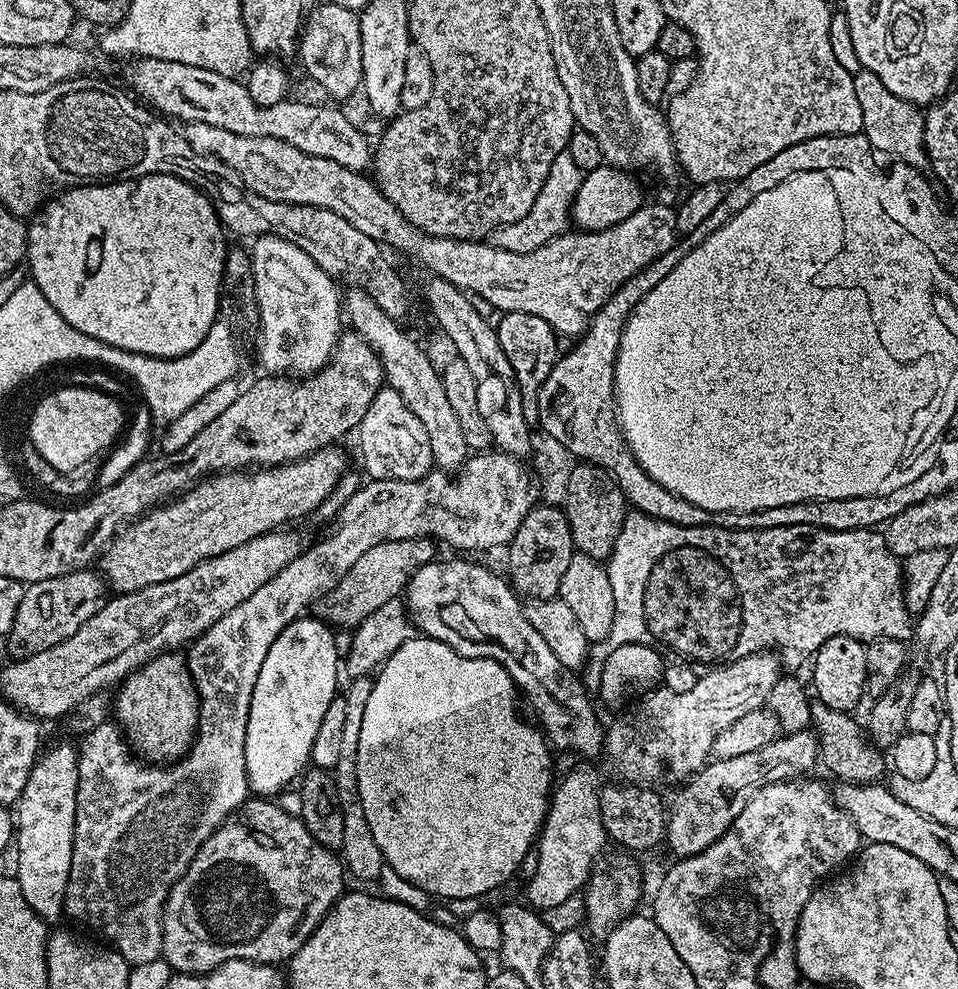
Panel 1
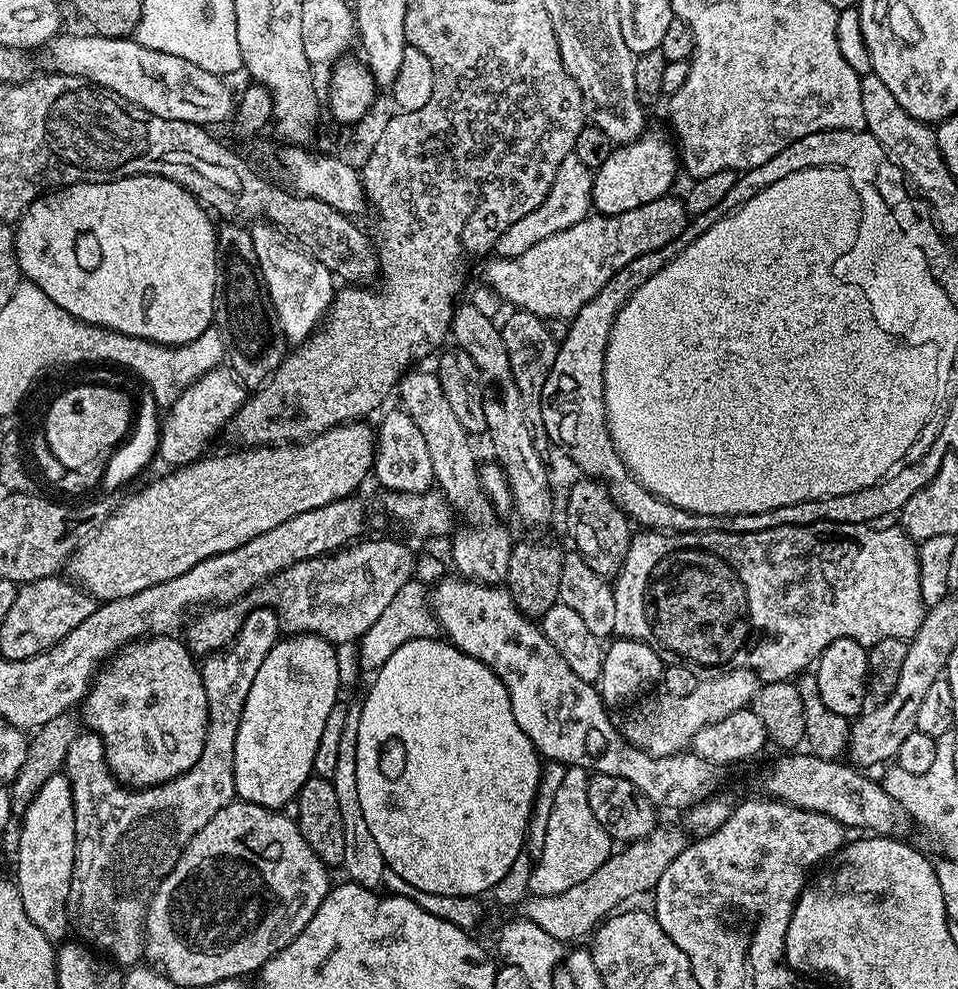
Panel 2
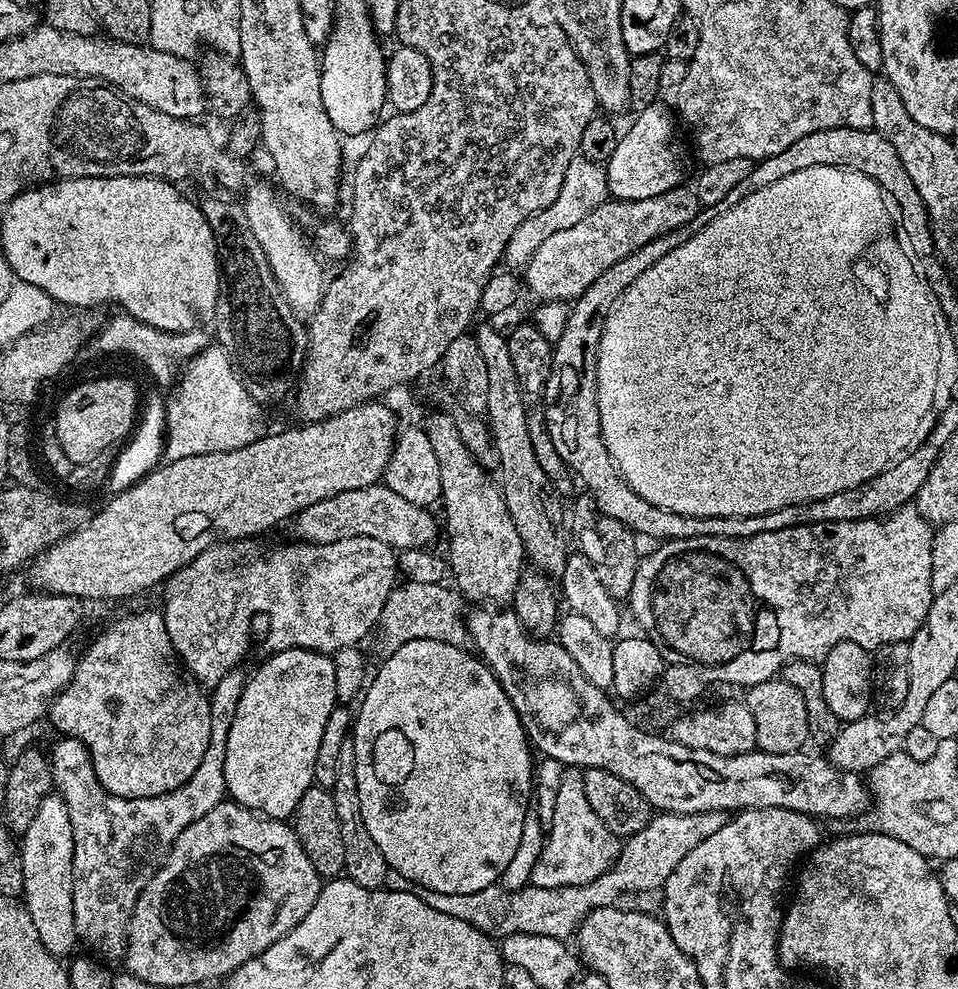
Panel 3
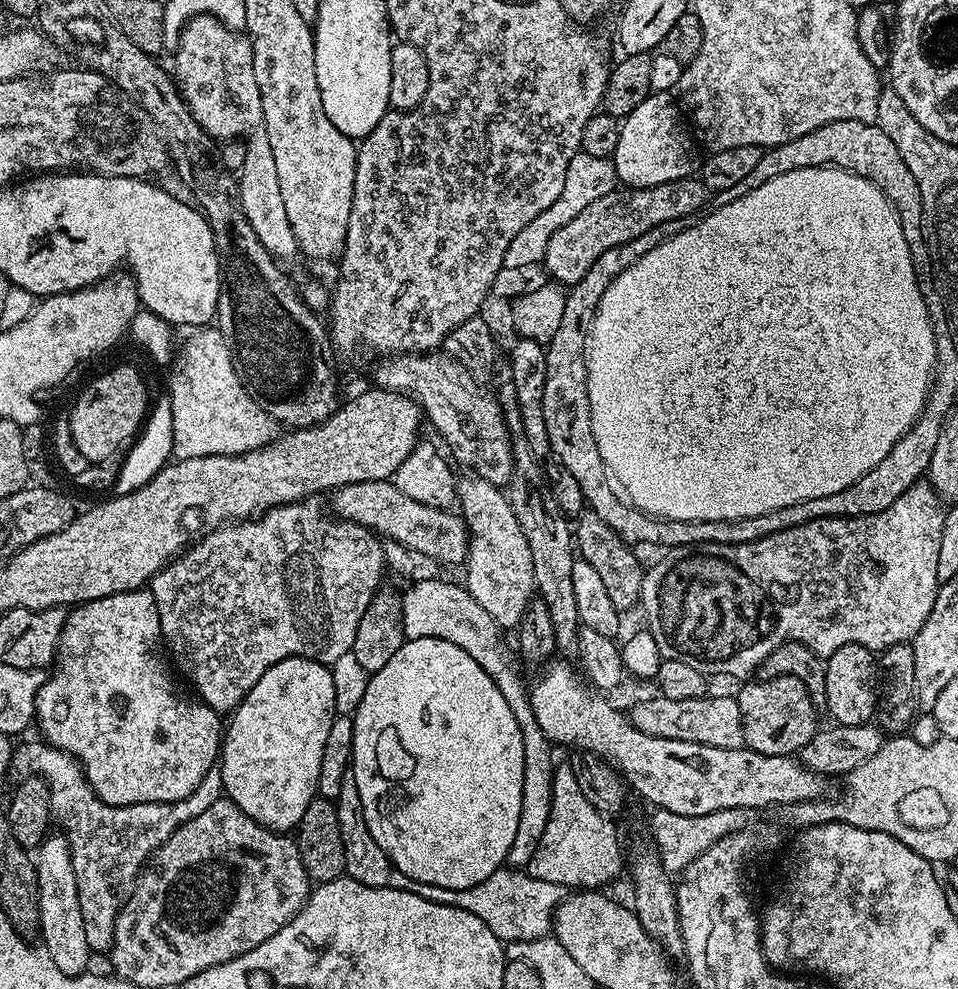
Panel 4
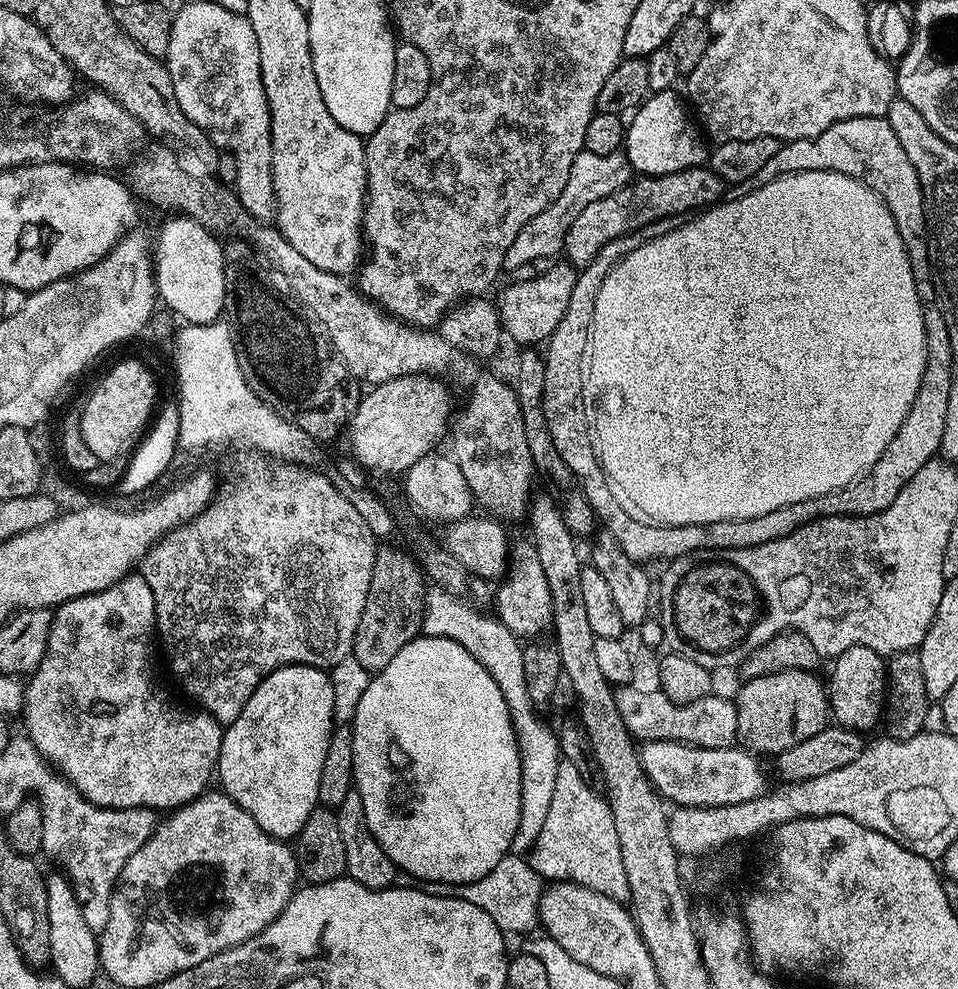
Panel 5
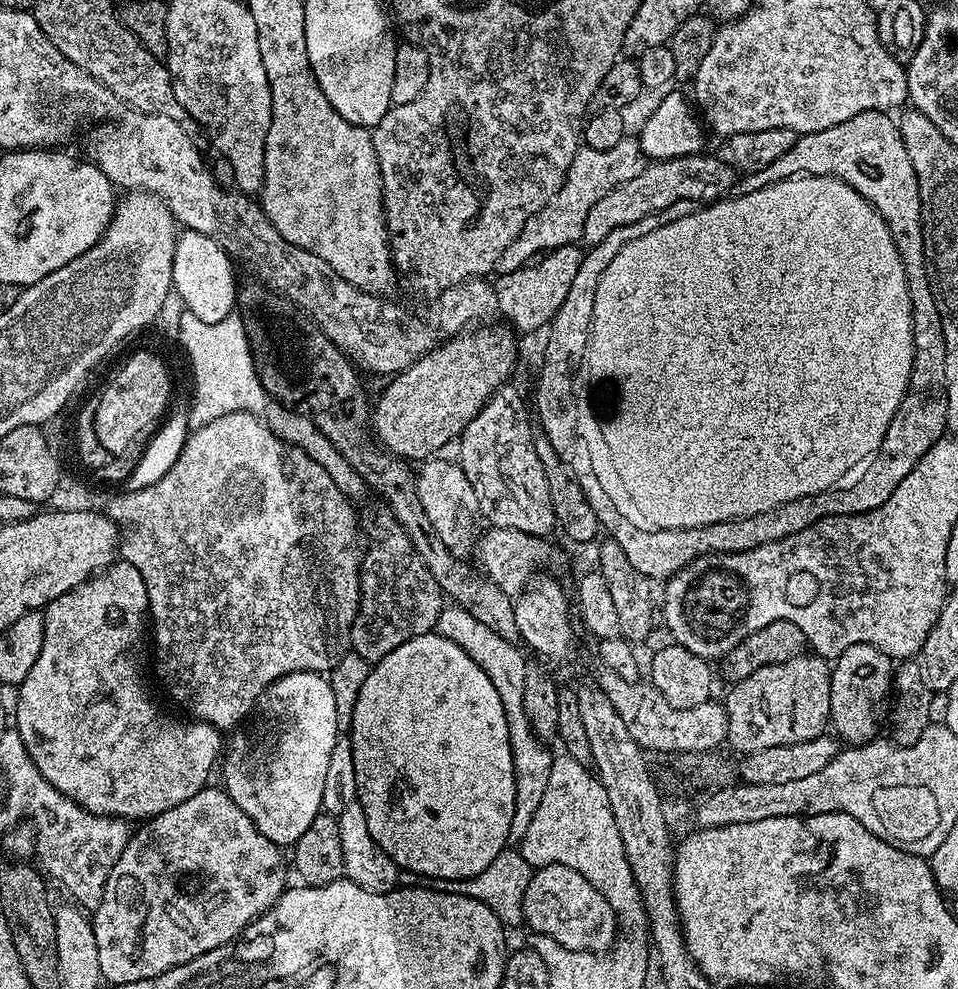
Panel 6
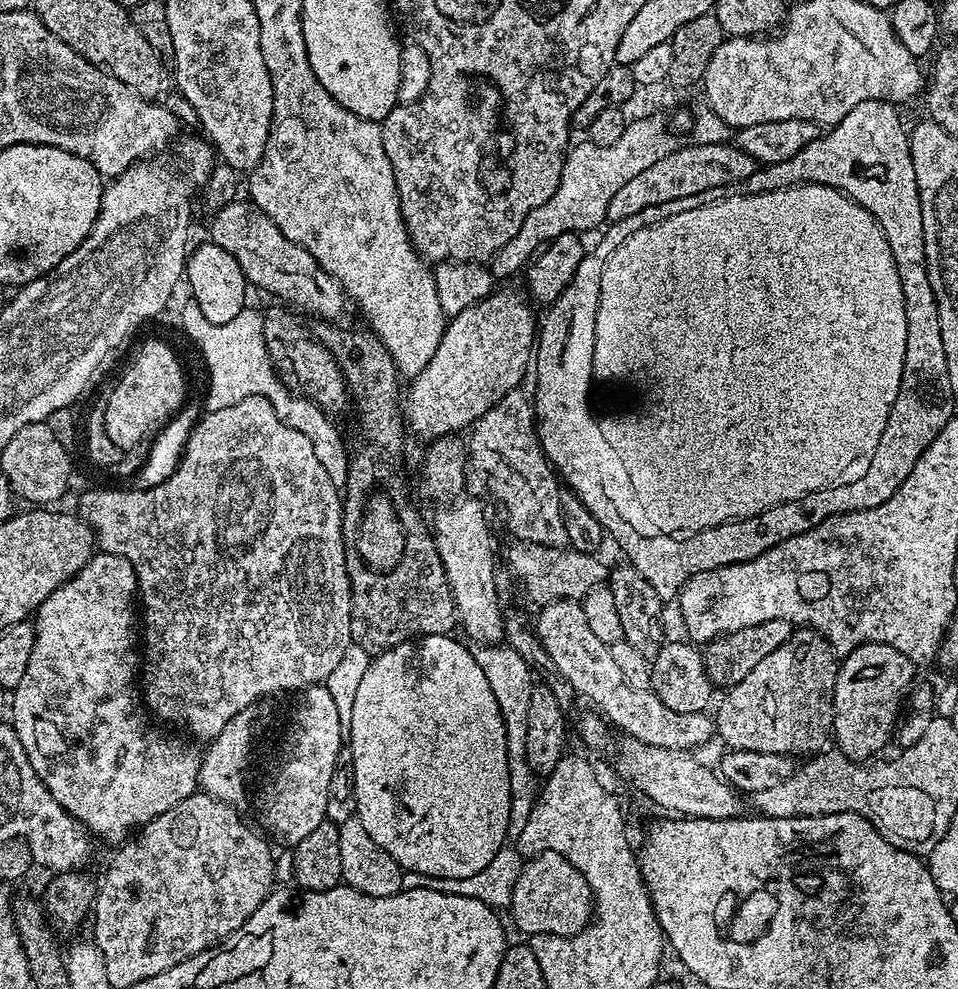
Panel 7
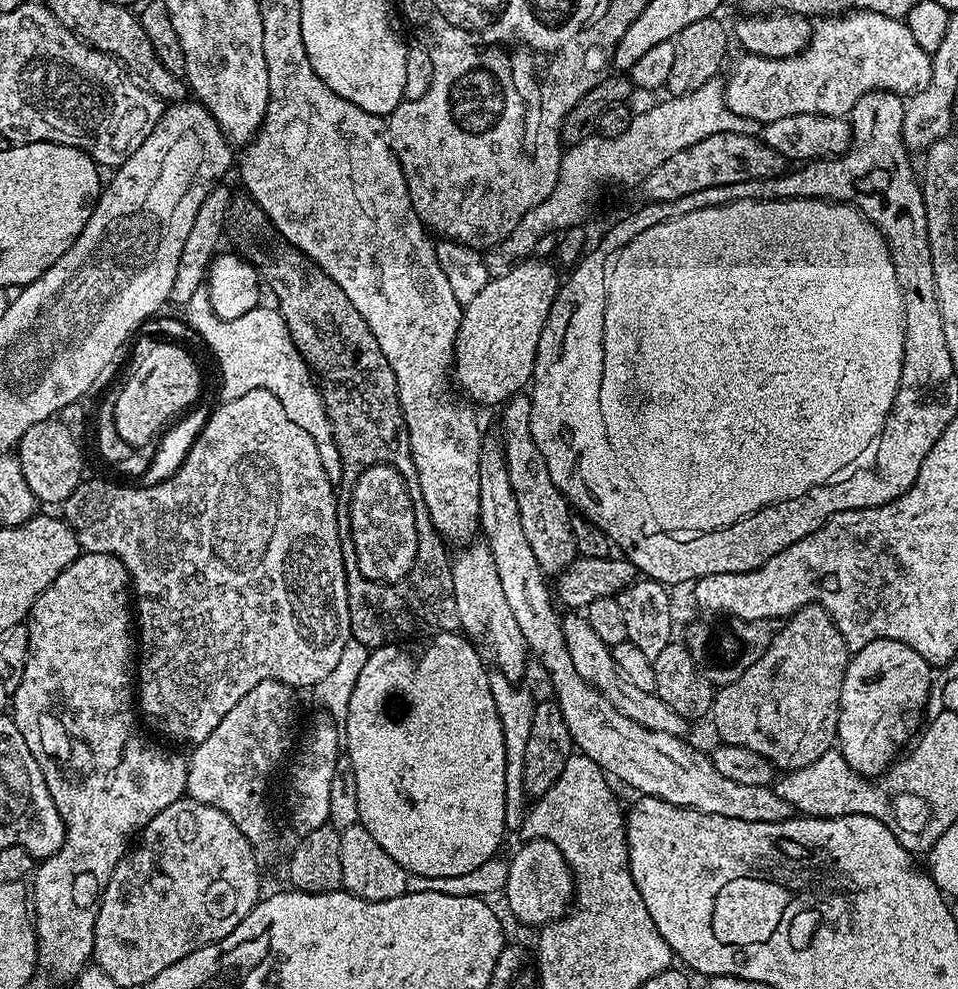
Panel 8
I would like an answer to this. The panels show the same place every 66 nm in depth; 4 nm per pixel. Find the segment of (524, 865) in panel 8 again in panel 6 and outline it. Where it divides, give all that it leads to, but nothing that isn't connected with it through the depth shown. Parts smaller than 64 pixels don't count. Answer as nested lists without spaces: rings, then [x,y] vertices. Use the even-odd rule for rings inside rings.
[[[547,864],[533,871],[522,910],[523,923],[529,924],[535,935],[554,938],[554,942],[566,946],[566,950],[604,954],[618,939],[616,915],[610,902],[606,902],[604,895],[594,890],[578,870],[565,864]]]

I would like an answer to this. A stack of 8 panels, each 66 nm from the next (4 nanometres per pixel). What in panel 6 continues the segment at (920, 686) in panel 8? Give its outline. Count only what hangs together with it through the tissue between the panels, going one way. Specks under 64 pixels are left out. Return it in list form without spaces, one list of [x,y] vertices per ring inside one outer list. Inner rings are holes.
[[[869,644],[850,646],[831,665],[830,724],[835,735],[845,745],[859,746],[881,735],[880,723],[885,723],[894,692],[894,661],[882,650]]]

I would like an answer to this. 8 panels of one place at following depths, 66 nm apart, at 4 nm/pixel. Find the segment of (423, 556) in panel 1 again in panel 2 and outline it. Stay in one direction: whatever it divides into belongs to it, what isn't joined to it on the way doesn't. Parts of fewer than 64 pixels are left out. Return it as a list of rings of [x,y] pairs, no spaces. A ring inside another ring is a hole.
[[[361,539],[335,554],[298,562],[267,581],[263,591],[265,590],[264,596],[269,601],[265,601],[274,606],[280,627],[285,633],[320,636],[335,646],[359,641],[366,634],[366,630],[370,630],[370,626],[378,622],[382,610],[386,610],[386,606],[394,602],[394,594],[398,594],[398,590],[402,590],[402,586],[406,586],[413,579],[417,557],[412,556],[406,545],[399,544],[396,540],[368,539]]]

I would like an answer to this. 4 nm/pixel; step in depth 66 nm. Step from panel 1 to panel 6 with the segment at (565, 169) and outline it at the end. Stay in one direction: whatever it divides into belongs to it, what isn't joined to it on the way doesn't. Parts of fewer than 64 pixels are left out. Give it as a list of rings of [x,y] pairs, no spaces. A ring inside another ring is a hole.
[[[625,138],[614,146],[614,150],[594,150],[583,146],[576,149],[574,162],[570,162],[570,170],[562,182],[560,189],[518,230],[518,238],[502,250],[502,258],[498,258],[495,266],[497,273],[516,271],[544,256],[545,253],[552,252],[555,248],[576,244],[583,237],[584,223],[586,216],[598,198],[606,198],[610,190],[614,190],[618,185],[625,184],[630,178],[638,178],[642,174],[646,163],[646,157],[641,151],[640,141],[636,138]]]

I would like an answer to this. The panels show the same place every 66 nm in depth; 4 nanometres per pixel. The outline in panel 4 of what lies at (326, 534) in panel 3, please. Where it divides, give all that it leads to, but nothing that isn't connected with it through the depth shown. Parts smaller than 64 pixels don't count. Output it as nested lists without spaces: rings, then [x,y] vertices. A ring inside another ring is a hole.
[[[391,479],[354,482],[331,493],[332,508],[337,517],[369,528],[381,538],[400,543],[402,547],[418,550],[439,561],[441,565],[463,565],[468,555],[470,535],[463,519],[455,511],[426,506],[407,494],[402,494]]]

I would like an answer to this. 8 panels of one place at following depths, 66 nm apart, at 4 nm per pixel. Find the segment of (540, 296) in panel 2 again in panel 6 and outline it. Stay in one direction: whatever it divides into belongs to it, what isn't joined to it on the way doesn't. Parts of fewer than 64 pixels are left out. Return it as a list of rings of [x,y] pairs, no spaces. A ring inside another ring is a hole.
[[[716,154],[706,155],[675,157],[673,160],[645,163],[638,178],[630,178],[625,184],[618,185],[614,190],[610,190],[610,194],[606,194],[606,198],[598,198],[598,202],[586,216],[583,243],[591,246],[602,242],[602,238],[606,238],[610,230],[618,226],[630,226],[650,214],[658,214],[666,210],[666,206],[674,206],[674,202],[679,200],[715,202],[727,197],[735,189],[737,173]]]

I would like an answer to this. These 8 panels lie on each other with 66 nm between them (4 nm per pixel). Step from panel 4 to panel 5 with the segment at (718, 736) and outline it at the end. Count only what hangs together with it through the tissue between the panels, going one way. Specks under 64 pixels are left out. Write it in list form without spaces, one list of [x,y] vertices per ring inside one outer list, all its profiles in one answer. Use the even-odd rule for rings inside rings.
[[[620,686],[615,689],[615,693],[618,714],[622,714],[622,722],[626,726],[626,730],[637,741],[678,742],[679,744],[693,744],[699,748],[731,748],[737,743],[738,714],[735,703],[731,699],[723,700],[719,694],[713,694],[706,698],[698,698],[698,702],[675,704],[673,700],[666,698],[664,692],[659,690],[643,692],[642,689],[636,687]]]

